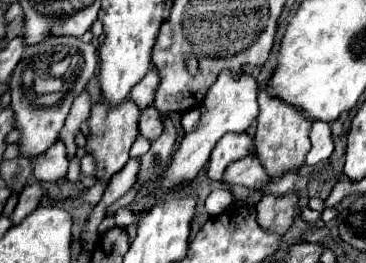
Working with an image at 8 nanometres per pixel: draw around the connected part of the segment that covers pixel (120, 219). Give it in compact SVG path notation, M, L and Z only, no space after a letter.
M119 207L115 213L115 225L117 227L129 227L137 221L137 215L129 207Z

